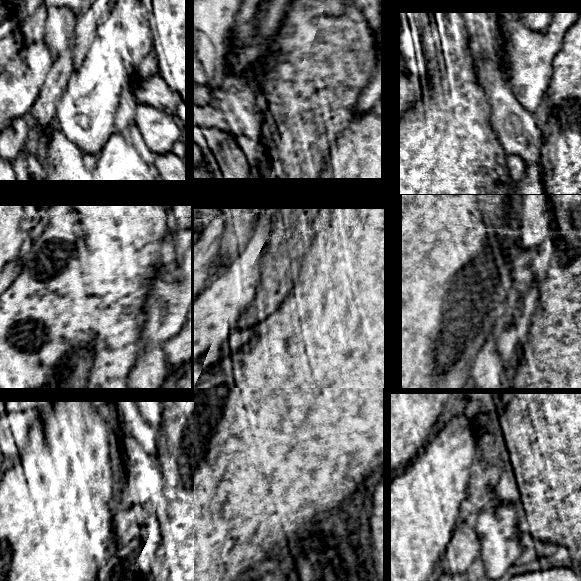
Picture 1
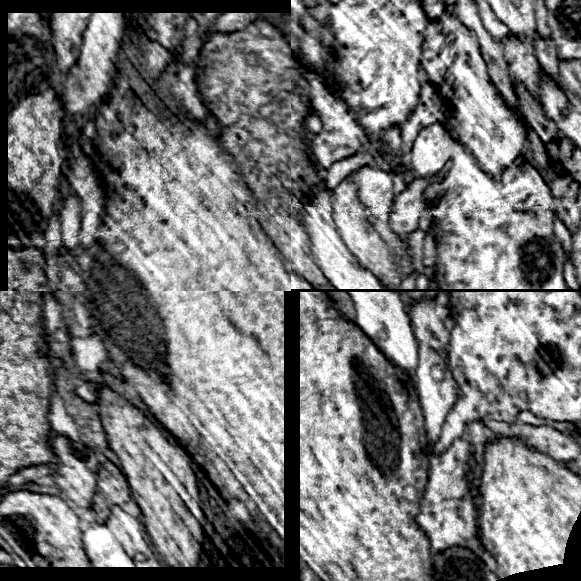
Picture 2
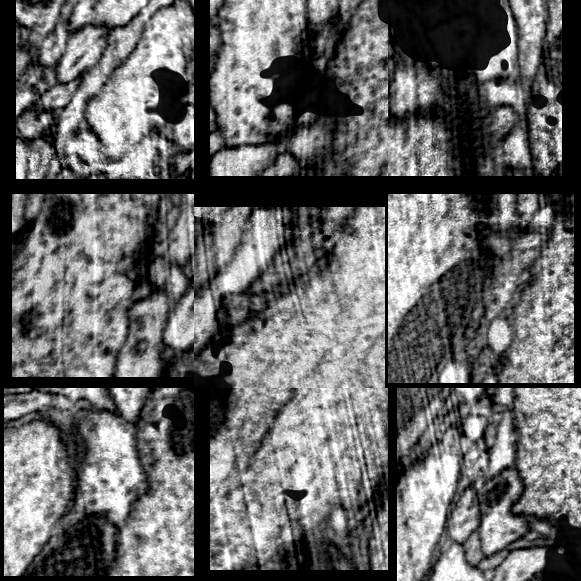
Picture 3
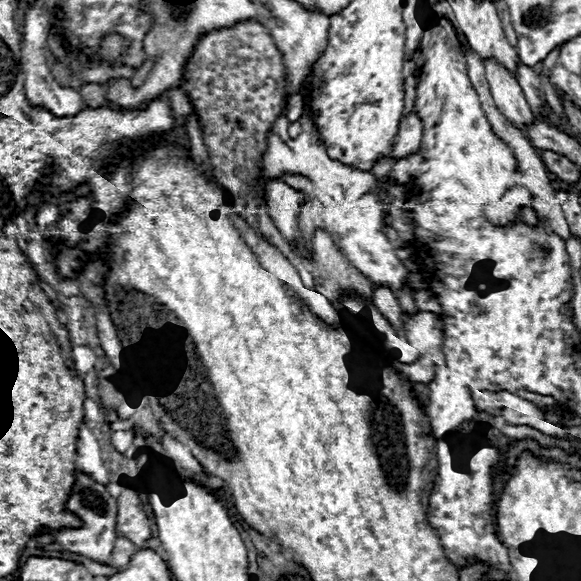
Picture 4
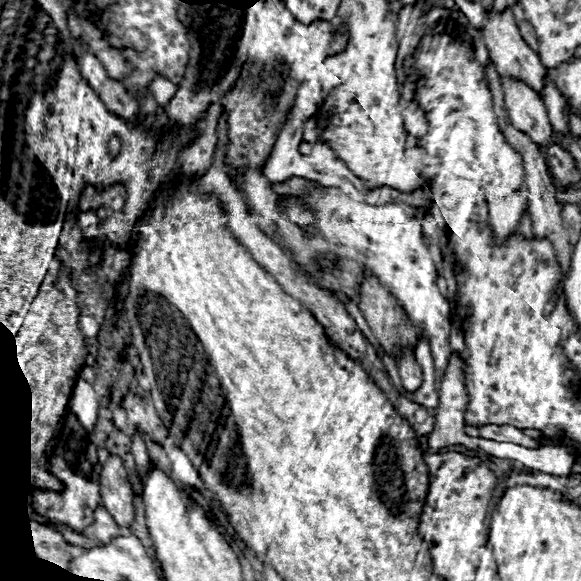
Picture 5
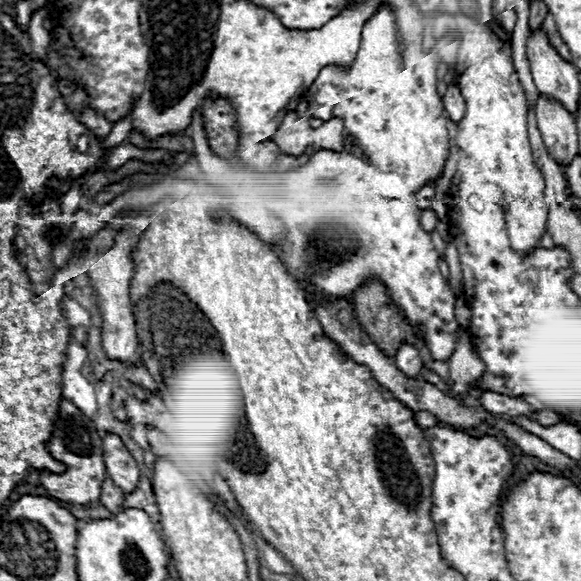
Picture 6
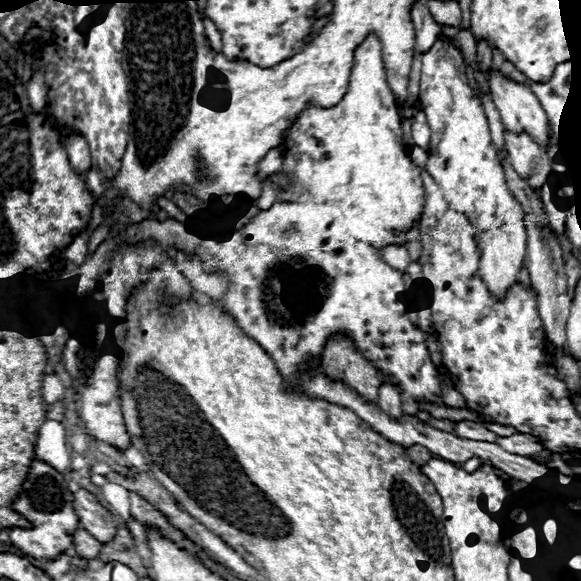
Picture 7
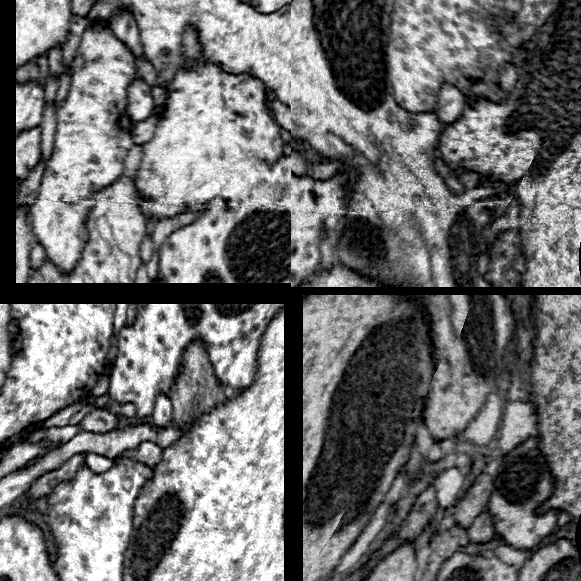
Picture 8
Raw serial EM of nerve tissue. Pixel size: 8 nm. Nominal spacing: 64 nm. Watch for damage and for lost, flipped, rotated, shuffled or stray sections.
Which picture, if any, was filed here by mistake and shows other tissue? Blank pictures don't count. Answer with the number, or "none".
none

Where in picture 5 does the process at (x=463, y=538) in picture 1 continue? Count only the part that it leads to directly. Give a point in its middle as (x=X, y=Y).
(x=117, y=497)

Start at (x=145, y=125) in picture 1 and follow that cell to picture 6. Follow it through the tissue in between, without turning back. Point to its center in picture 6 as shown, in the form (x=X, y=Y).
(x=455, y=103)

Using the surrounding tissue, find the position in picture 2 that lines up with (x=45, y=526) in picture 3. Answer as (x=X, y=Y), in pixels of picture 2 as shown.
(x=503, y=567)

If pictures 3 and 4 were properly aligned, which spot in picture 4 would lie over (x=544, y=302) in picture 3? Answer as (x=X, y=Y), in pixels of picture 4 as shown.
(x=36, y=322)

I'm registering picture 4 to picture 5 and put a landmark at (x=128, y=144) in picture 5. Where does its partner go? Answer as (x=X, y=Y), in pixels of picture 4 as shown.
(x=75, y=137)

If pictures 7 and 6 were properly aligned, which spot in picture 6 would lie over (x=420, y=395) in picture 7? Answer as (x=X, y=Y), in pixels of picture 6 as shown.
(x=442, y=362)

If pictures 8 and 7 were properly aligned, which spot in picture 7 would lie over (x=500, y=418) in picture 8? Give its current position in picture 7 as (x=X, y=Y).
(x=66, y=434)

